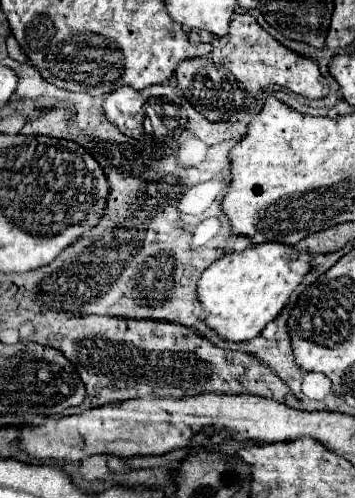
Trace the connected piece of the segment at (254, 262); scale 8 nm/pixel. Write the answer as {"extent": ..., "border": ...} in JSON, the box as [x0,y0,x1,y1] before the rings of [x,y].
{"extent":[197,243,313,341],"border":[[[259,243],[249,245],[245,251],[227,253],[217,259],[197,283],[199,301],[207,313],[205,323],[223,339],[249,341],[273,321],[289,301],[289,295],[311,271],[313,255],[309,251],[299,253],[295,259],[283,257],[283,243]]]}

